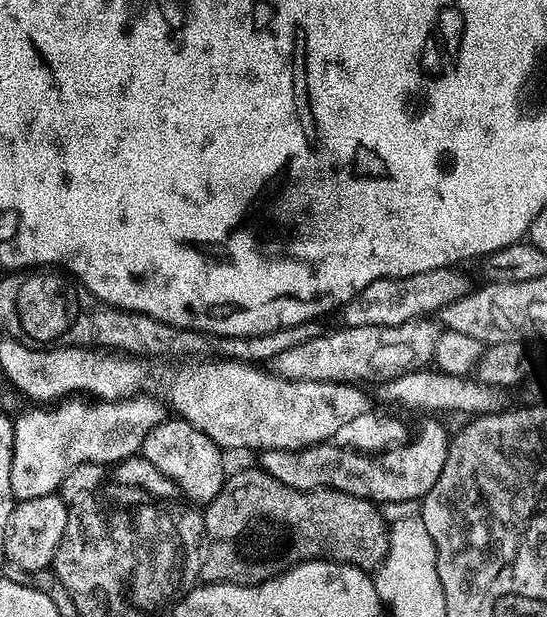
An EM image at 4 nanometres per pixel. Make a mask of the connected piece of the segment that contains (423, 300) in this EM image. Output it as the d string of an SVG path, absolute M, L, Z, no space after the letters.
M452 266L429 270L421 274L409 274L405 278L381 278L377 282L369 282L369 286L365 286L365 290L361 290L356 296L349 298L349 302L345 302L342 308L338 309L338 323L345 328L352 328L353 326L401 326L410 320L424 319L428 314L438 314L442 308L457 302L472 291L473 283L471 284L470 278L459 271L463 270Z

